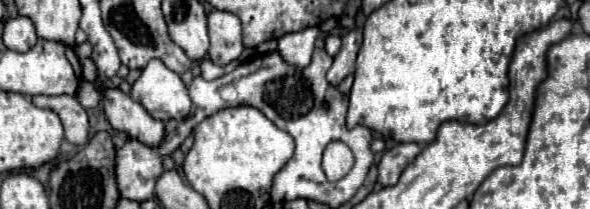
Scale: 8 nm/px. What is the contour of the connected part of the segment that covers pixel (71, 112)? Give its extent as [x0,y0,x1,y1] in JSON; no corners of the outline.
[33,96,89,144]

